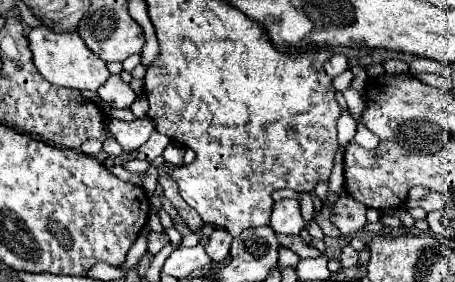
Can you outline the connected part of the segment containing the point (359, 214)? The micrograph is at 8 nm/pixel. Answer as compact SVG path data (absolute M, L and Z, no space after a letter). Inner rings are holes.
M342 194L332 208L330 222L340 230L342 236L354 236L366 226L366 206L352 200L350 194Z

